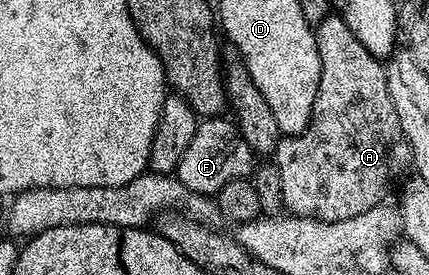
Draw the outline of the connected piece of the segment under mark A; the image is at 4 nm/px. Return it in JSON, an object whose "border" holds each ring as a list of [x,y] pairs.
{"border":[[[326,16],[316,25],[315,35],[321,73],[313,113],[309,125],[299,134],[282,135],[277,144],[275,163],[283,178],[283,202],[292,215],[312,220],[346,220],[382,203],[393,183],[395,188],[410,171],[413,155],[399,126],[399,114],[395,114],[391,90],[387,90],[386,65],[369,53],[367,46],[363,46],[355,34],[351,34],[351,26],[347,26],[341,16]]]}

